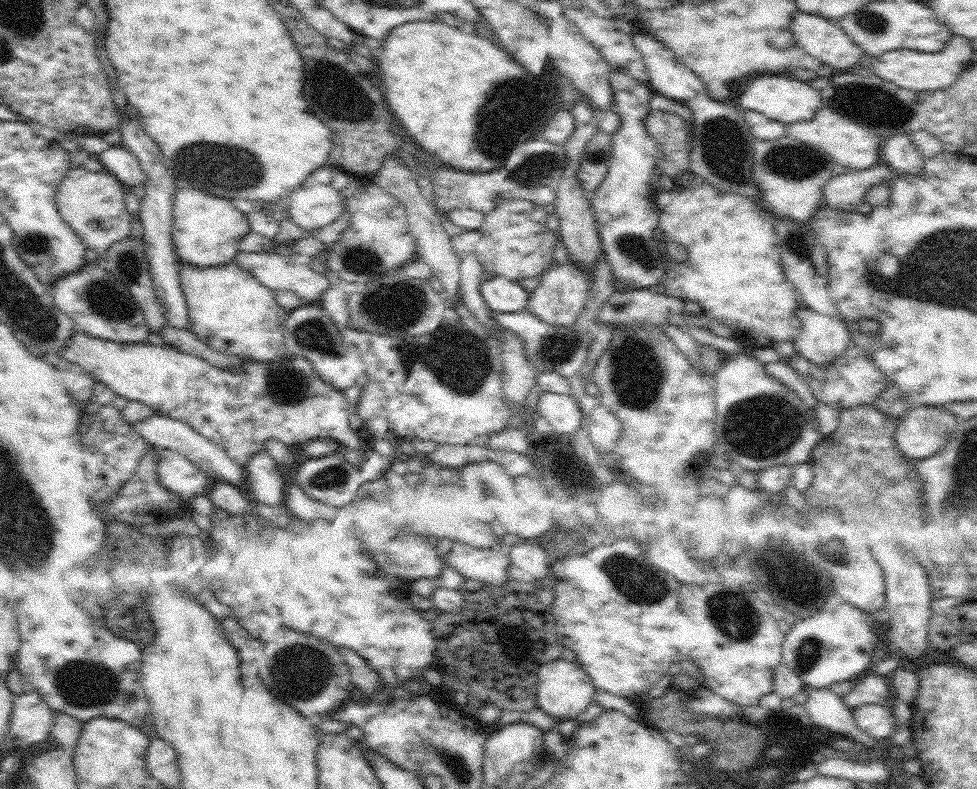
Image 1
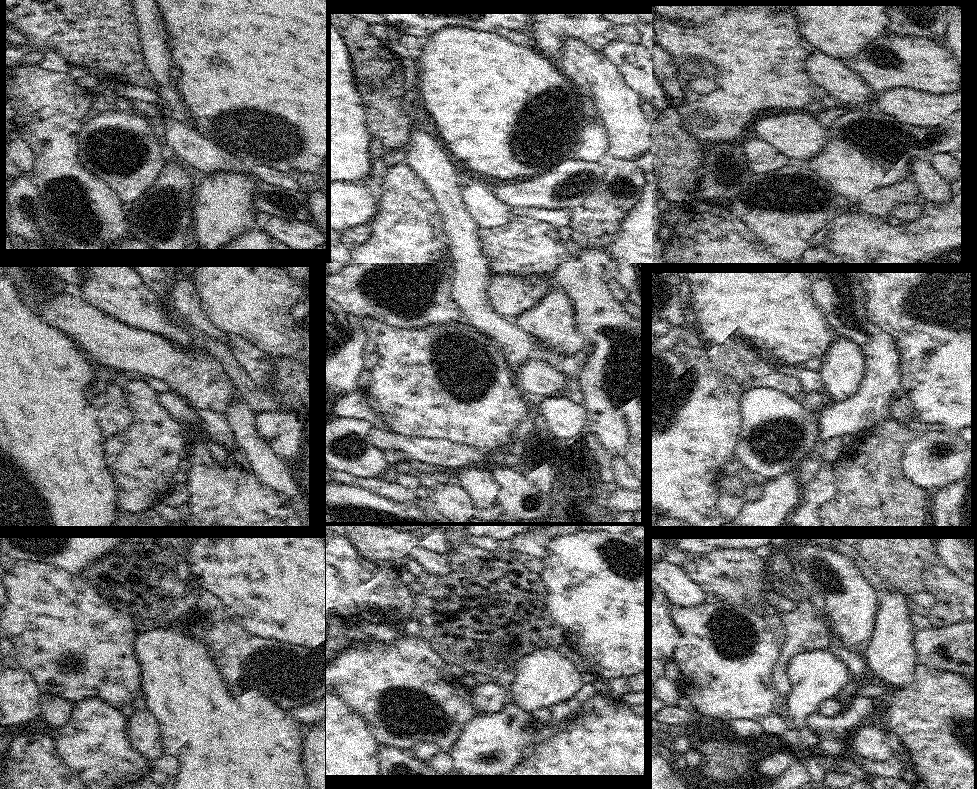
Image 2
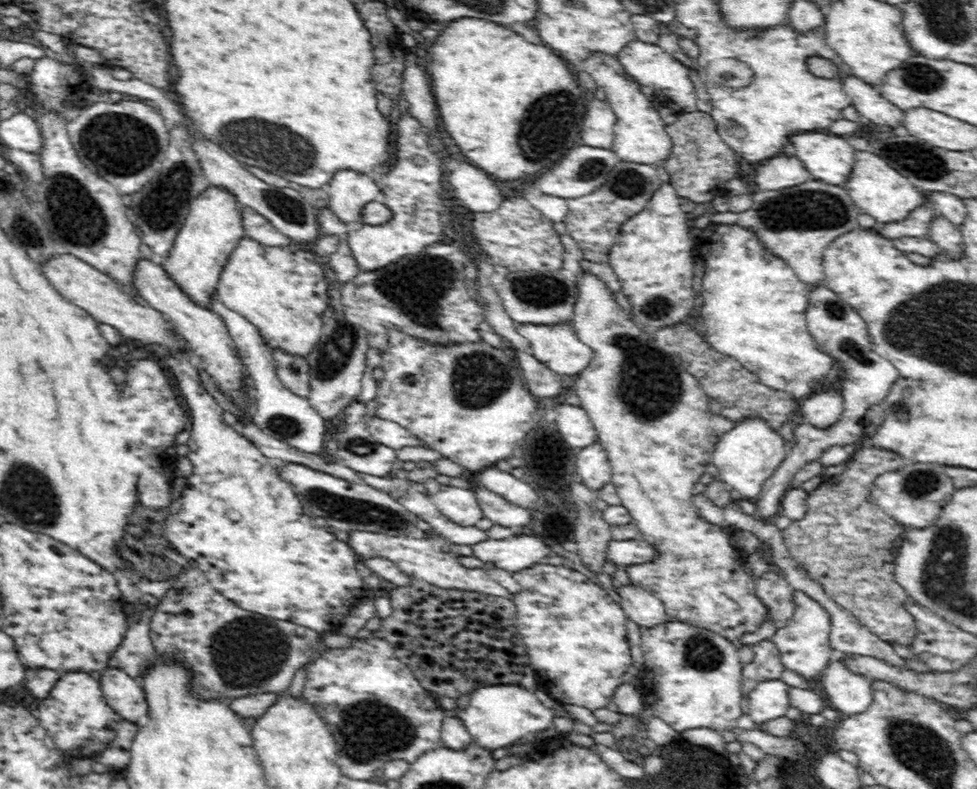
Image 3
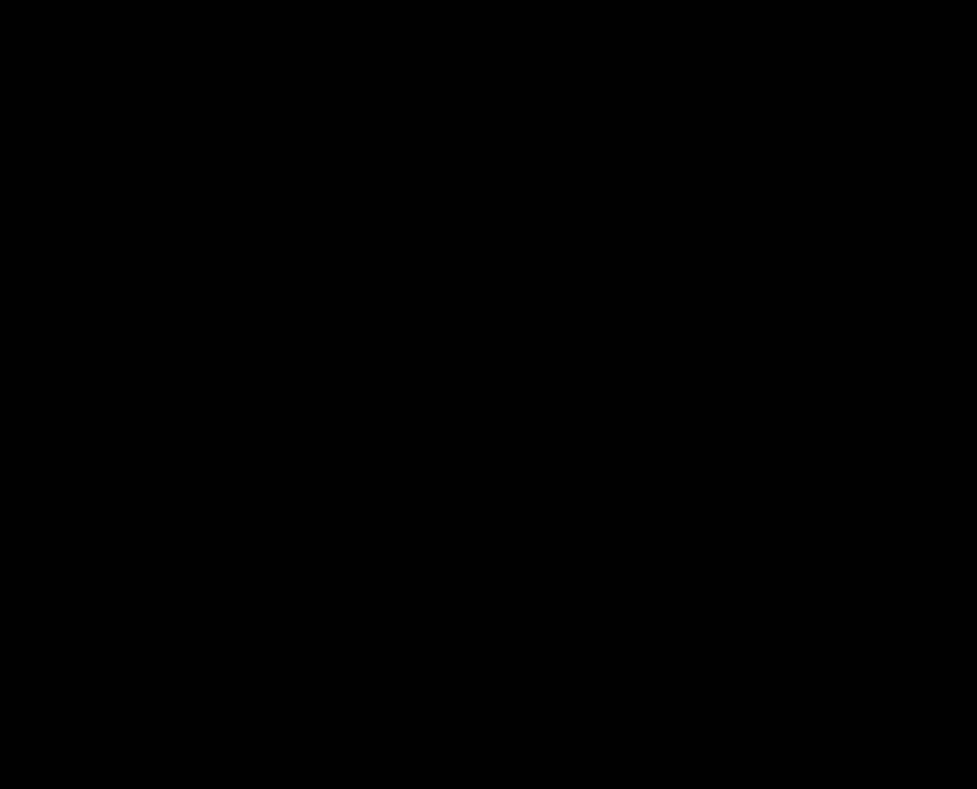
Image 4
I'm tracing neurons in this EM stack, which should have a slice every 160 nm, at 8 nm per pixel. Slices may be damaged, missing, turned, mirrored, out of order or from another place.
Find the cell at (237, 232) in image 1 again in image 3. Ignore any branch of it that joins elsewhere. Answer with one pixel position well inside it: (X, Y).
(214, 228)

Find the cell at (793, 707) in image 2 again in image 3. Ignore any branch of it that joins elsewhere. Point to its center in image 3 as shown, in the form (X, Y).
(769, 700)

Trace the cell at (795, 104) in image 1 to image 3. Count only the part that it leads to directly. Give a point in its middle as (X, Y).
(830, 159)

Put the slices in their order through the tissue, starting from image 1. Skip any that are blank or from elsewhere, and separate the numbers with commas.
1, 2, 3

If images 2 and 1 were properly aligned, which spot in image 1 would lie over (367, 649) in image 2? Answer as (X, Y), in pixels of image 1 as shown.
(373, 683)

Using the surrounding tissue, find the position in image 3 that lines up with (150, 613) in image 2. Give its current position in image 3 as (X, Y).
(140, 578)

